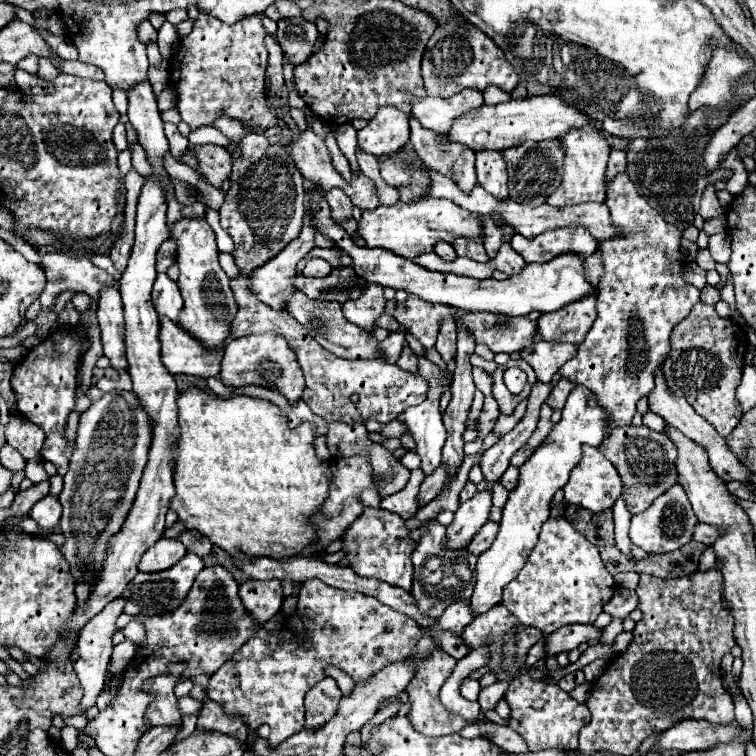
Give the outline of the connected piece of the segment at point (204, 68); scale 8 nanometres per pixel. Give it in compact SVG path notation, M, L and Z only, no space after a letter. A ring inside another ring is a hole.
M200 14L194 22L192 32L180 40L174 56L170 58L170 84L176 88L176 108L182 120L192 128L202 128L214 124L216 118L234 118L248 124L252 130L266 130L276 126L276 116L266 108L266 64L268 64L268 50L264 46L266 30L262 26L260 16L250 16L248 20L236 24L224 24L208 14Z

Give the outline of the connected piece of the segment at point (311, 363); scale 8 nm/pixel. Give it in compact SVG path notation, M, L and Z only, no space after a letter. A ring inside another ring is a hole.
M240 274L238 278L230 280L232 292L238 302L238 316L232 324L230 336L242 338L248 334L268 332L268 330L282 334L288 340L288 344L292 346L292 350L296 352L296 356L300 358L300 366L302 366L304 378L306 378L306 388L304 388L302 400L310 406L310 410L316 416L324 418L326 422L340 420L346 424L362 424L362 420L376 420L380 424L388 424L390 420L398 418L398 414L402 414L408 406L420 404L422 398L426 396L426 390L428 390L426 380L420 378L418 374L400 370L396 364L388 364L380 358L374 358L374 360L334 358L310 336L310 332L306 328L300 328L300 324L296 324L296 320L292 320L292 316L276 312L276 310L268 308L266 304L262 304L260 300L256 300L256 296L252 296L252 292L248 292L246 284L248 284L248 274ZM352 394L360 394L358 404L350 402Z

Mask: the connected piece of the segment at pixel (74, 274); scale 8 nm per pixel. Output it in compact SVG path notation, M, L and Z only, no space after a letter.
M52 252L52 254L42 254L42 264L48 278L46 290L40 296L42 308L54 308L58 294L64 292L66 288L84 292L94 300L98 300L100 292L106 286L118 288L118 282L114 280L112 274L96 268L88 258L82 256L72 258L62 252Z

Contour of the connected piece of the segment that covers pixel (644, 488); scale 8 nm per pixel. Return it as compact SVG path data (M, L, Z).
M646 426L616 428L616 432L612 432L612 436L600 444L600 452L616 466L622 478L624 500L630 514L646 510L660 494L664 494L678 480L678 472L674 466L678 452L672 441L664 436L664 431L654 432Z

